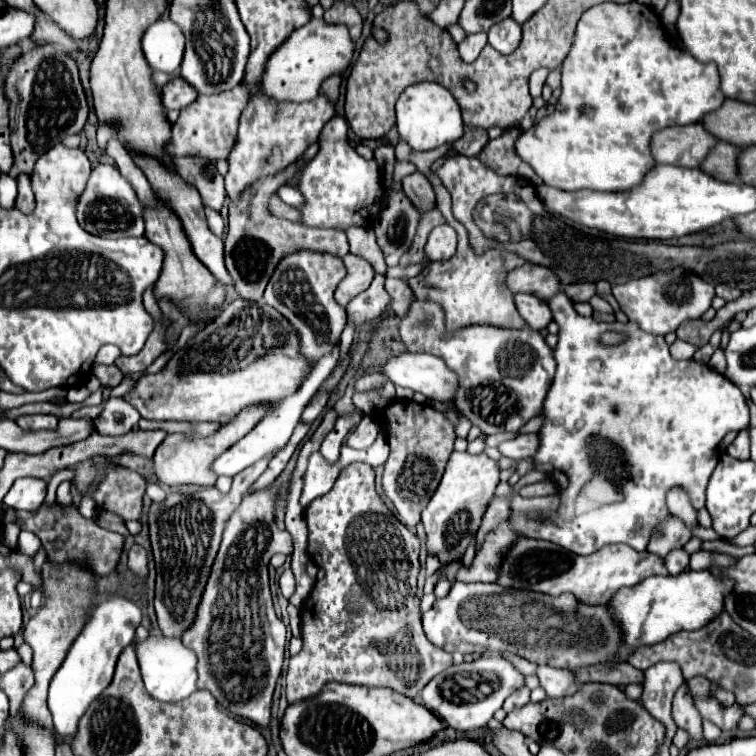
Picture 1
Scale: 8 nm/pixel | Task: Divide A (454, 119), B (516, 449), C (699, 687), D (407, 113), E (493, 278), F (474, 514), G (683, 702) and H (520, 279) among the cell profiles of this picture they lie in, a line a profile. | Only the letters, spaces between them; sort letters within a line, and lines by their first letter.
A D
B
C
E
F
G
H

